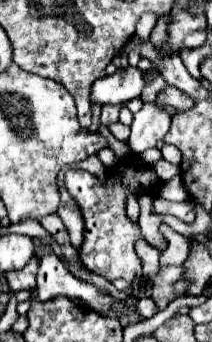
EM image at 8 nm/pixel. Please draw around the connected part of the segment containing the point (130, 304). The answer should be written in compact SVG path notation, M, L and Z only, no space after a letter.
M44 256L40 260L36 294L40 300L50 300L54 296L80 298L80 300L88 302L90 308L94 308L98 314L108 312L108 306L112 306L112 310L116 310L118 314L124 314L124 310L128 310L128 308L138 310L136 296L130 294L126 300L118 300L114 296L102 294L96 286L74 278L56 256Z

